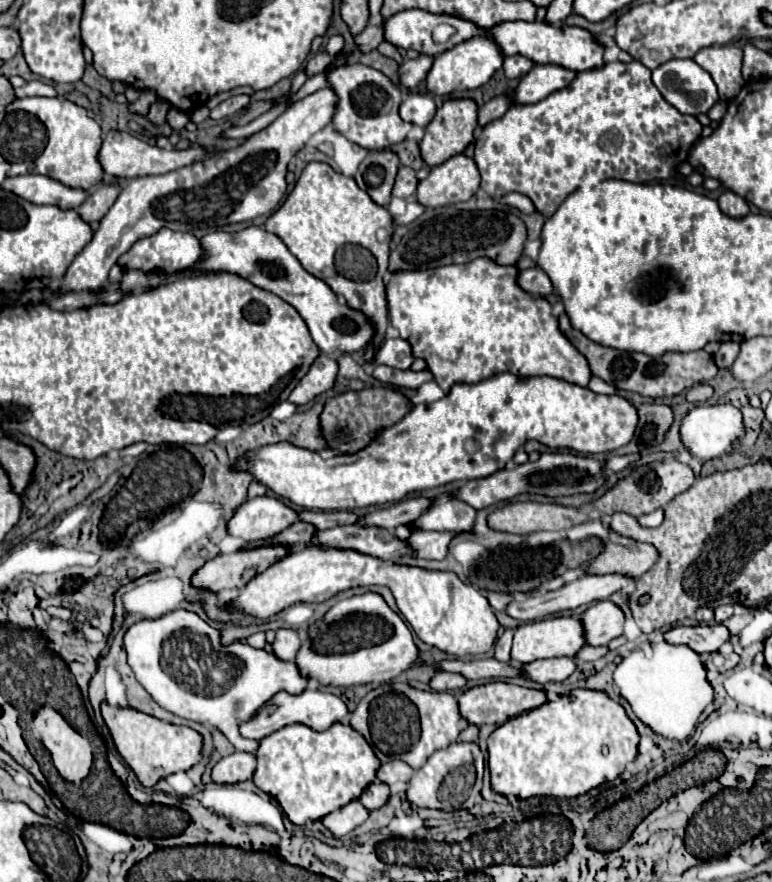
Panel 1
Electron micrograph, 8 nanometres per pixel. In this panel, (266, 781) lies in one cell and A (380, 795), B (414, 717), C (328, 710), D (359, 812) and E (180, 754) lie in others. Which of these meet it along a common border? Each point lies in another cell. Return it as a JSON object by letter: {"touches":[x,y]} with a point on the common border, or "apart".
{"A":{"touches":[366,787]},"B":{"touches":[365,740]},"C":{"touches":[303,725]},"D":{"touches":[337,808]},"E":"apart"}

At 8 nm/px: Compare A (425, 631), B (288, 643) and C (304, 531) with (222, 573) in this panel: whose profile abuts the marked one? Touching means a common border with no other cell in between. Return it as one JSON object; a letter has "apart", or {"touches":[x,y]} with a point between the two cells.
{"A":{"touches":[268,567]},"B":"apart","C":{"touches":[269,543]}}

